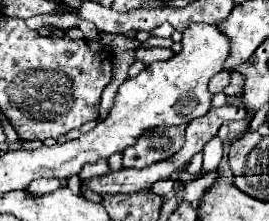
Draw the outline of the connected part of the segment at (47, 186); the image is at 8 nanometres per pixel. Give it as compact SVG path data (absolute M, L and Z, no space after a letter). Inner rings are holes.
M35 179L33 183L29 183L29 193L31 195L49 195L59 187L61 187L59 179Z

